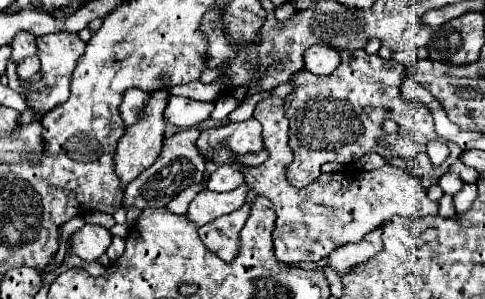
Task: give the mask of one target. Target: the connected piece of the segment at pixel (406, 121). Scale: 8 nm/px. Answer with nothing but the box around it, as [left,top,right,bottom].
[285,50,463,186]

